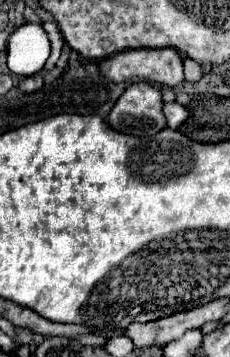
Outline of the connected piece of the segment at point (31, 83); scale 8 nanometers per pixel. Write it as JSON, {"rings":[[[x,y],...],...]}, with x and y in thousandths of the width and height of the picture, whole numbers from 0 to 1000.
{"rings":[[[152,207],[152,213],[126,213],[126,218],[100,218],[91,235],[83,235],[83,246],[91,246],[100,258],[152,258],[152,252],[170,252],[178,241],[187,241],[187,213],[178,213],[178,207]]]}

